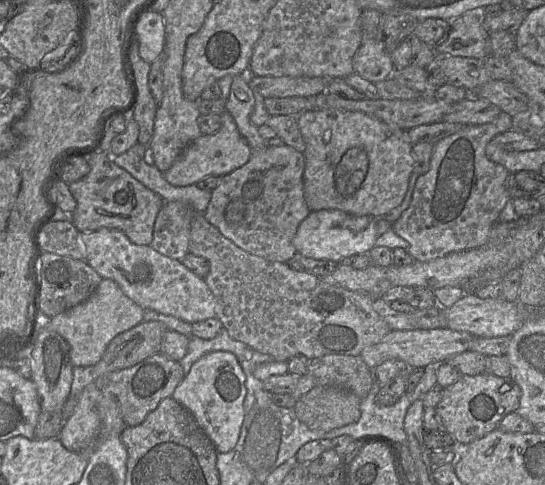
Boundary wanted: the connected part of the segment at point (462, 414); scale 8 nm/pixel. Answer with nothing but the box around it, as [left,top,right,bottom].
[435,372,521,446]

